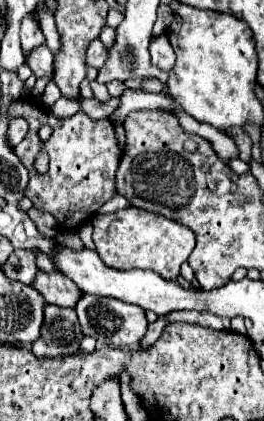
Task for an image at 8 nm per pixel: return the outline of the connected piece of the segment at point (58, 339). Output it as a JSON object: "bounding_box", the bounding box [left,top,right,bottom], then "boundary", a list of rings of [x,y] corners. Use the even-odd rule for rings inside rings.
{"bounding_box":[31,305,83,357],"boundary":[[[45,305],[45,317],[41,325],[41,335],[31,347],[39,357],[59,357],[79,351],[83,331],[75,317],[75,309]]]}

